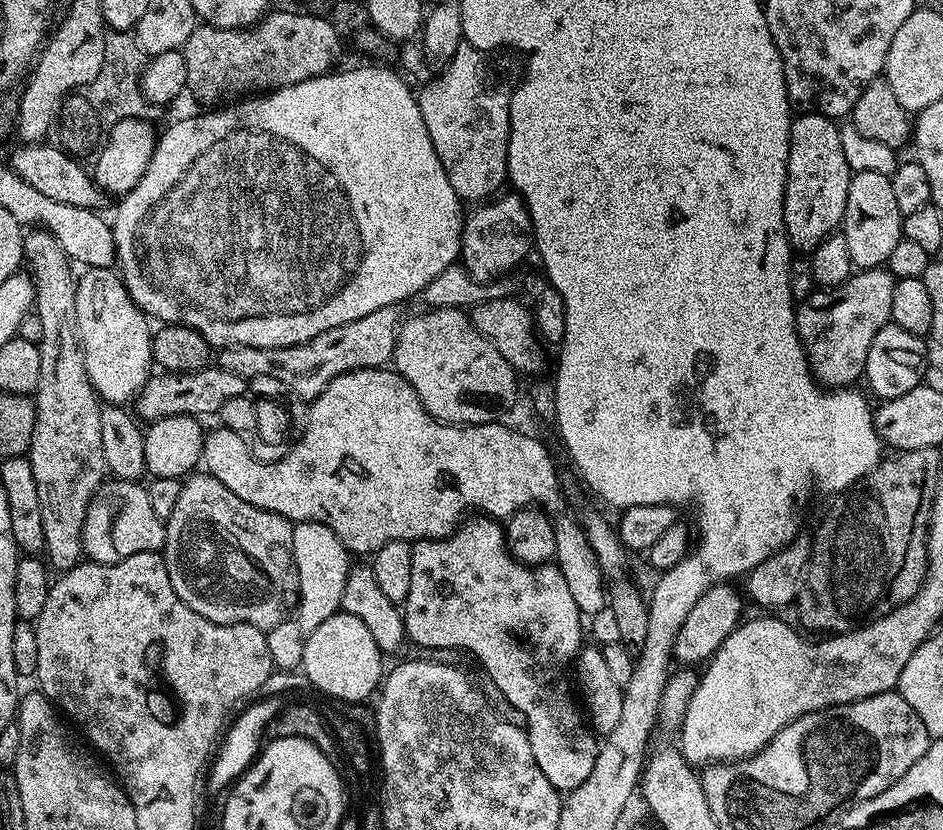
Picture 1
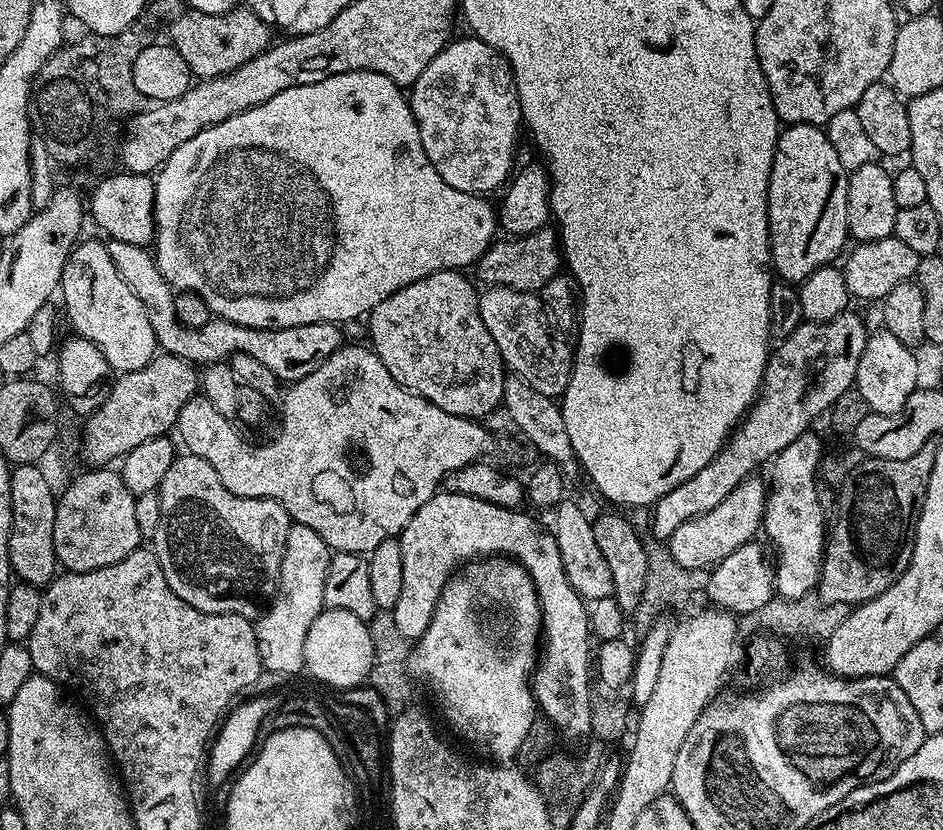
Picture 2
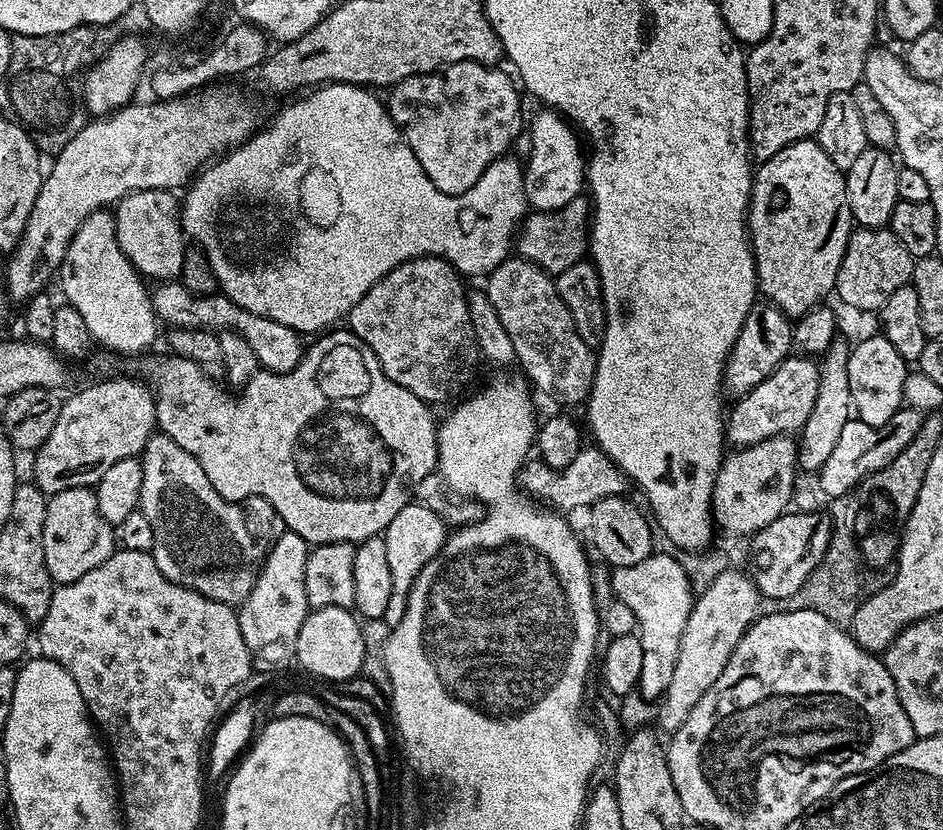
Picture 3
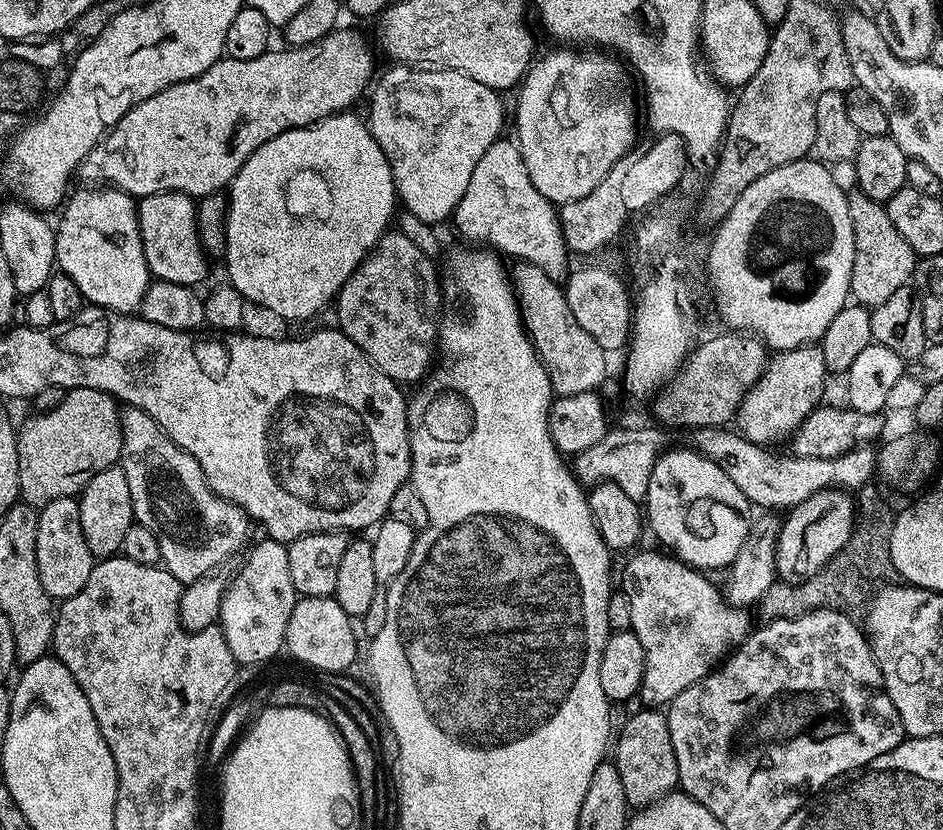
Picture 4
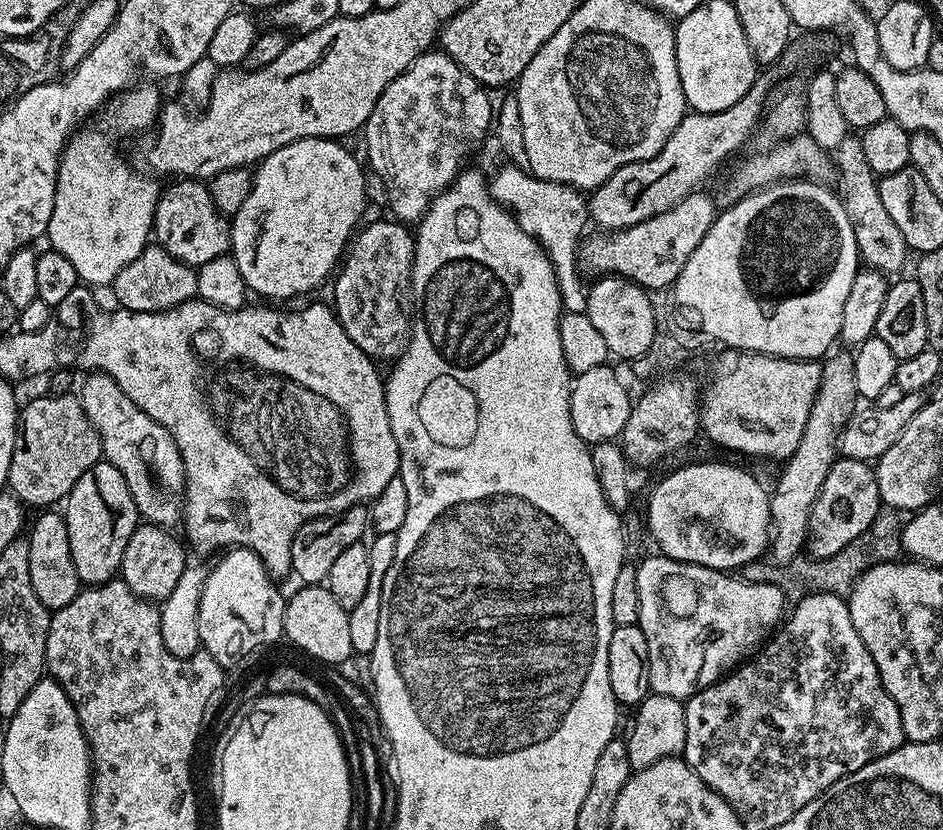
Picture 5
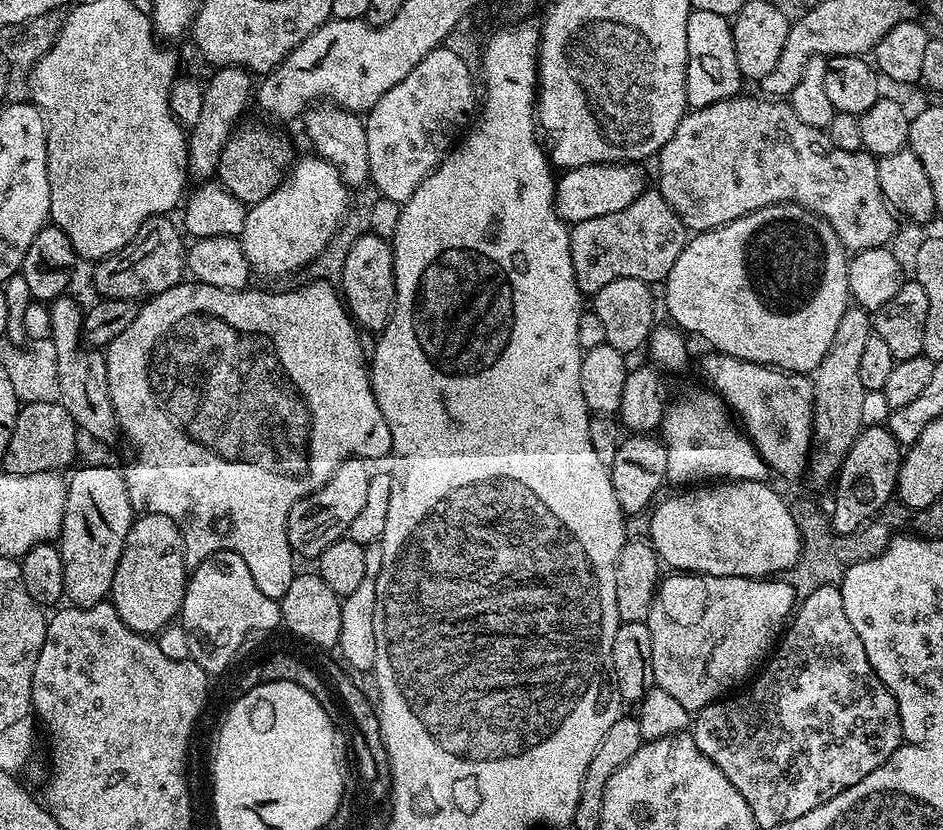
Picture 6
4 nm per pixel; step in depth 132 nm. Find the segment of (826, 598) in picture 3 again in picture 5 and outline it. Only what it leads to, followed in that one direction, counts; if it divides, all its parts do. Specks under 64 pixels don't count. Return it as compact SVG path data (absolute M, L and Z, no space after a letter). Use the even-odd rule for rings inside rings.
M887 506L881 507L880 512L838 554L834 554L825 560L815 558L797 558L783 566L777 566L763 559L755 560L752 564L745 564L742 569L743 579L749 580L752 584L777 584L784 592L789 601L795 602L804 596L809 596L812 592L834 592L837 594L847 594L856 585L856 579L866 570L870 570L879 564L891 564L899 561L902 556L902 516L895 508Z

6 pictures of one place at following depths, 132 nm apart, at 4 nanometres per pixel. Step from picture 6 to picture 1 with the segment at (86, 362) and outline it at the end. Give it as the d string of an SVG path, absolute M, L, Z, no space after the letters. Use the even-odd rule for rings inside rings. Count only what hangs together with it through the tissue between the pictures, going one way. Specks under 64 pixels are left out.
M192 474L180 485L174 514L166 521L166 538L162 555L170 574L170 586L202 618L215 624L249 624L271 630L287 620L298 600L298 577L292 557L293 521L273 512L242 502L238 494L230 494L218 478Z

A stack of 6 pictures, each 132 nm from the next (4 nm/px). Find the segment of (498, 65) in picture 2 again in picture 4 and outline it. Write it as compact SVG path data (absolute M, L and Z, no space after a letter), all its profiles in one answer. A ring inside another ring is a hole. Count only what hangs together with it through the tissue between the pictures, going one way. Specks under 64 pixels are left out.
M392 66L379 80L380 77L371 89L372 109L366 115L366 123L378 146L382 146L382 154L386 154L390 162L403 207L424 224L439 226L447 216L449 219L455 213L482 154L490 150L493 142L501 139L503 132L500 131L504 128L501 93L458 70L439 66Z

